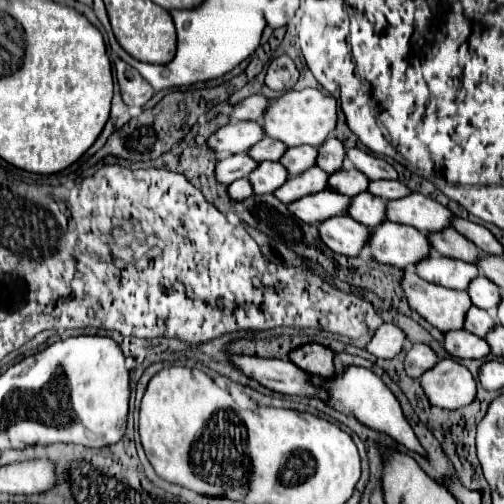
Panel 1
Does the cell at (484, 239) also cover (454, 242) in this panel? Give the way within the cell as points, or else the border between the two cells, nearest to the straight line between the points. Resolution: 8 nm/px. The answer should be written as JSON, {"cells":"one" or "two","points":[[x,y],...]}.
{"cells":"two","points":[[452,227],[455,230],[457,230],[457,232],[463,234],[465,238],[472,240],[473,244],[476,244],[477,248],[480,248],[482,255]]}

